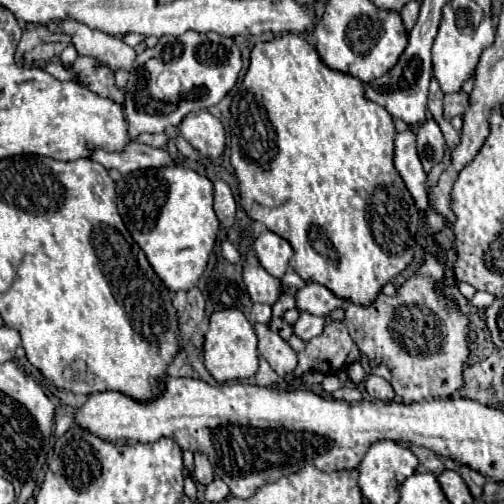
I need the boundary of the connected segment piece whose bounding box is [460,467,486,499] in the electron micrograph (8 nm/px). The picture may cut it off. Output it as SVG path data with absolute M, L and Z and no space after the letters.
M462 467L462 469L460 469L460 477L466 481L472 497L474 497L474 499L480 499L480 497L482 497L482 489L484 489L484 485L486 485L486 479L484 479L480 473L472 471L470 467Z

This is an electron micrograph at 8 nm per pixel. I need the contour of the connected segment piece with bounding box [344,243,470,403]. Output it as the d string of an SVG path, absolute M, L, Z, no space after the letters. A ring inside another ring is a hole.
M438 243L436 253L424 253L424 261L420 263L418 271L406 279L398 289L394 297L386 297L382 293L376 295L372 305L346 305L346 317L344 323L350 331L350 337L358 345L358 349L372 361L382 363L392 373L392 387L396 395L404 403L434 399L440 395L454 395L464 387L462 367L468 359L468 341L470 341L470 319L458 309L458 303L454 299L446 297L446 287L454 287L454 277L446 277L446 265L442 259L442 245Z

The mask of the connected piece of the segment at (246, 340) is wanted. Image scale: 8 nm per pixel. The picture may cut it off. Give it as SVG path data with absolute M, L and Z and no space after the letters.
M226 309L210 315L208 333L204 337L204 365L210 375L218 381L234 381L252 377L258 371L258 349L256 349L256 333L246 315L238 309Z

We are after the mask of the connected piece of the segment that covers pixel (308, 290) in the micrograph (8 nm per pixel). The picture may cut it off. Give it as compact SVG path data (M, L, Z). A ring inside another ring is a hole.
M308 283L304 289L296 293L296 305L300 311L308 311L312 315L328 315L336 307L344 307L344 299L336 297L328 287L320 283Z

